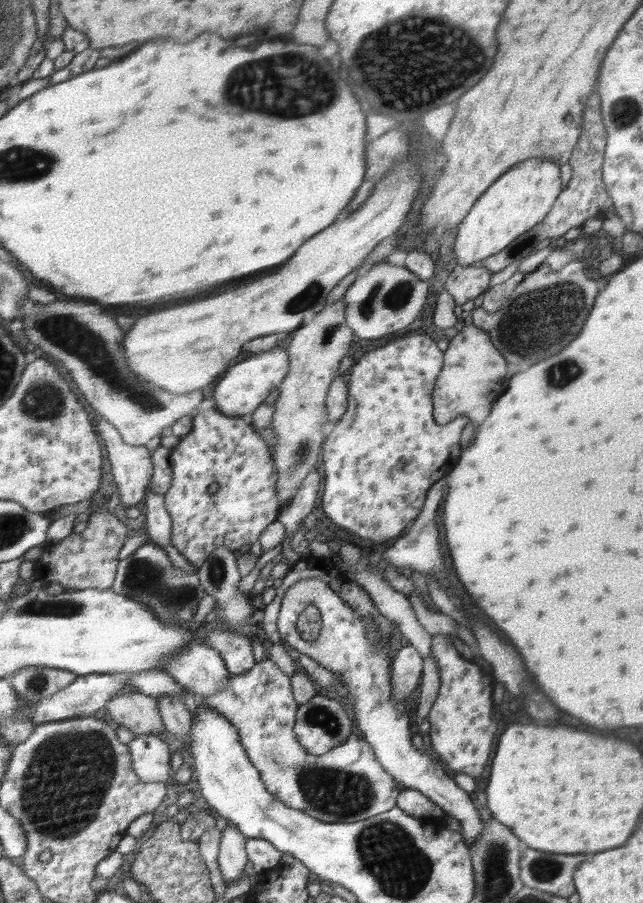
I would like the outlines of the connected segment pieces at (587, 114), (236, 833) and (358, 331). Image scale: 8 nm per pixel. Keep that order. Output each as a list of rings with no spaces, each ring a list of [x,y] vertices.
[[[592,89],[590,96],[588,96],[588,104],[584,108],[584,122],[582,122],[581,126],[582,132],[579,134],[578,142],[573,148],[568,162],[572,168],[572,178],[568,186],[563,190],[563,193],[559,194],[559,200],[555,201],[554,208],[542,219],[542,222],[539,222],[528,232],[513,240],[504,250],[500,250],[494,256],[479,262],[483,266],[488,267],[488,270],[500,272],[500,270],[512,264],[512,262],[522,260],[528,255],[535,253],[538,250],[538,244],[542,244],[544,240],[560,238],[570,228],[580,227],[580,224],[586,222],[588,218],[602,218],[607,210],[612,208],[614,202],[608,196],[603,181],[603,158],[607,143],[607,130],[602,122],[600,105],[600,98],[598,98],[598,94]]]
[[[231,822],[221,824],[220,849],[218,853],[218,866],[225,884],[230,887],[237,882],[243,874],[244,866],[248,862],[245,851],[245,836],[238,827]]]
[[[385,261],[380,262],[364,270],[347,289],[343,297],[344,306],[347,306],[347,325],[360,338],[390,338],[392,332],[402,331],[402,328],[410,326],[416,320],[426,298],[428,298],[428,280],[420,280],[419,275],[402,266],[393,266]]]

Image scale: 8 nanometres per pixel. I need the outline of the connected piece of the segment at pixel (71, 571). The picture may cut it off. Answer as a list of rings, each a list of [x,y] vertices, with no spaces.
[[[106,505],[88,513],[85,519],[85,530],[72,532],[57,543],[48,543],[36,560],[36,564],[43,566],[46,572],[43,584],[56,582],[66,589],[72,588],[72,591],[88,588],[106,590],[114,584],[116,566],[119,566],[118,552],[128,537],[127,526]]]

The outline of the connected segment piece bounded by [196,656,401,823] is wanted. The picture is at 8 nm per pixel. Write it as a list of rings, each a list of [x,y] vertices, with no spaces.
[[[266,656],[248,673],[232,674],[228,686],[212,696],[196,697],[197,705],[205,704],[211,710],[218,710],[220,715],[227,716],[232,724],[239,728],[242,745],[246,753],[259,769],[264,786],[276,799],[292,808],[303,810],[312,818],[322,822],[358,822],[376,817],[388,812],[396,806],[396,796],[400,792],[400,784],[395,778],[390,778],[390,772],[374,760],[374,753],[370,744],[360,740],[361,733],[353,733],[342,745],[333,748],[328,753],[312,754],[295,738],[295,713],[298,704],[295,702],[294,689],[291,678],[282,673],[278,667]]]

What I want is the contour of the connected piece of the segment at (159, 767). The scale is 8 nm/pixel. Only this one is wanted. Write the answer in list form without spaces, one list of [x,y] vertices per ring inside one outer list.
[[[140,735],[130,744],[134,771],[144,782],[168,782],[170,750],[160,736]]]

